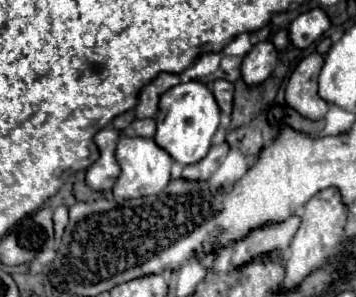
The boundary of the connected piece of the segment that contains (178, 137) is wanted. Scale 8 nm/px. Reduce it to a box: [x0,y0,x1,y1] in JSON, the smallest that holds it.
[155,80,221,164]

